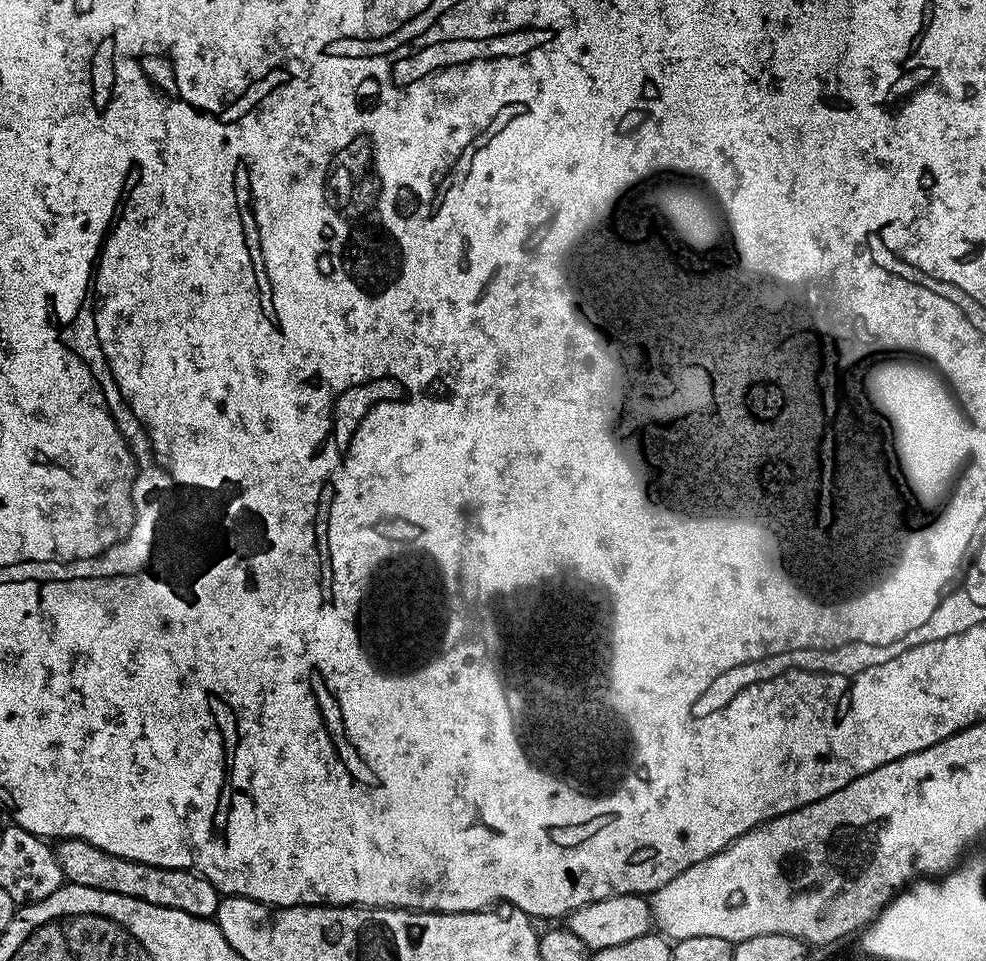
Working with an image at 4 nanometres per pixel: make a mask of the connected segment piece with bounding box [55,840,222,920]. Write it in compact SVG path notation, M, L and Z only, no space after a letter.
M61 840L55 849L64 879L70 884L126 894L154 906L166 906L170 910L186 910L186 914L194 914L203 920L215 917L222 899L222 894L205 876L187 868L146 866L146 862L134 862L130 858L118 858L118 854L106 854L106 850L98 850L98 846L90 846L90 842L81 840Z

